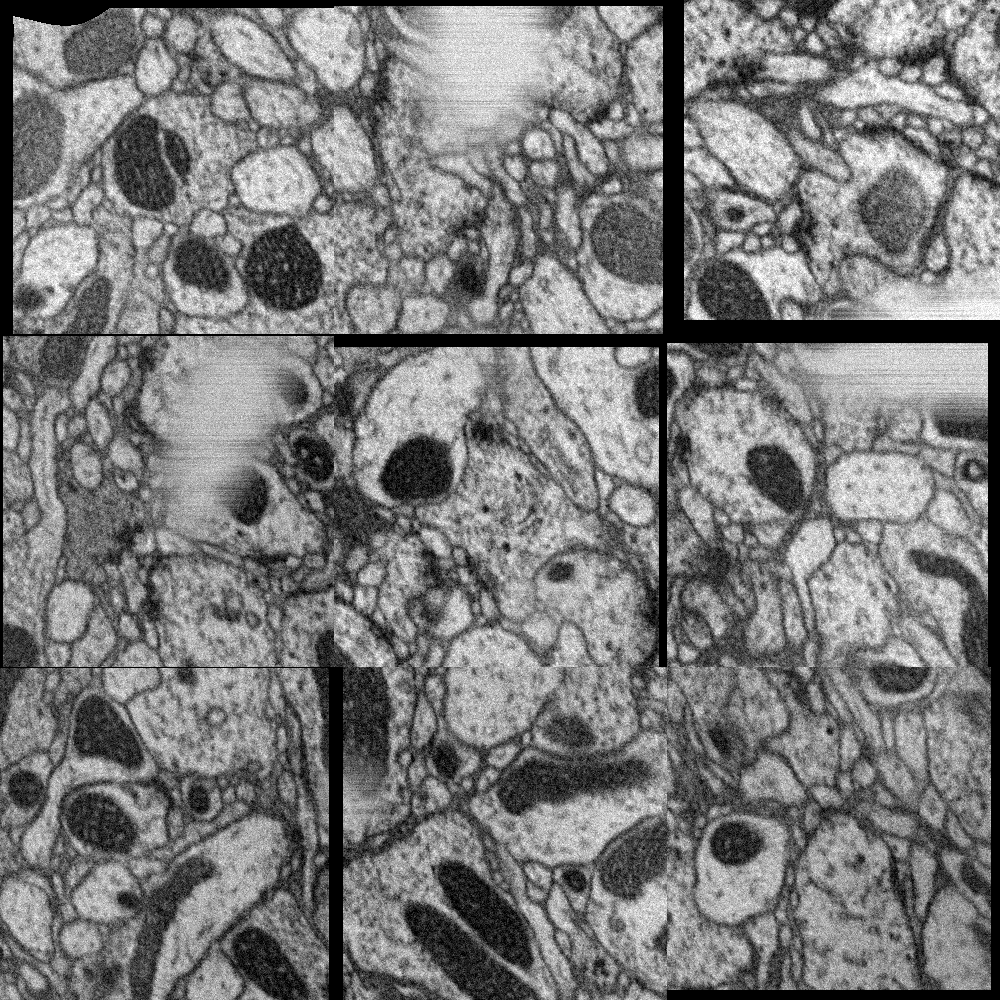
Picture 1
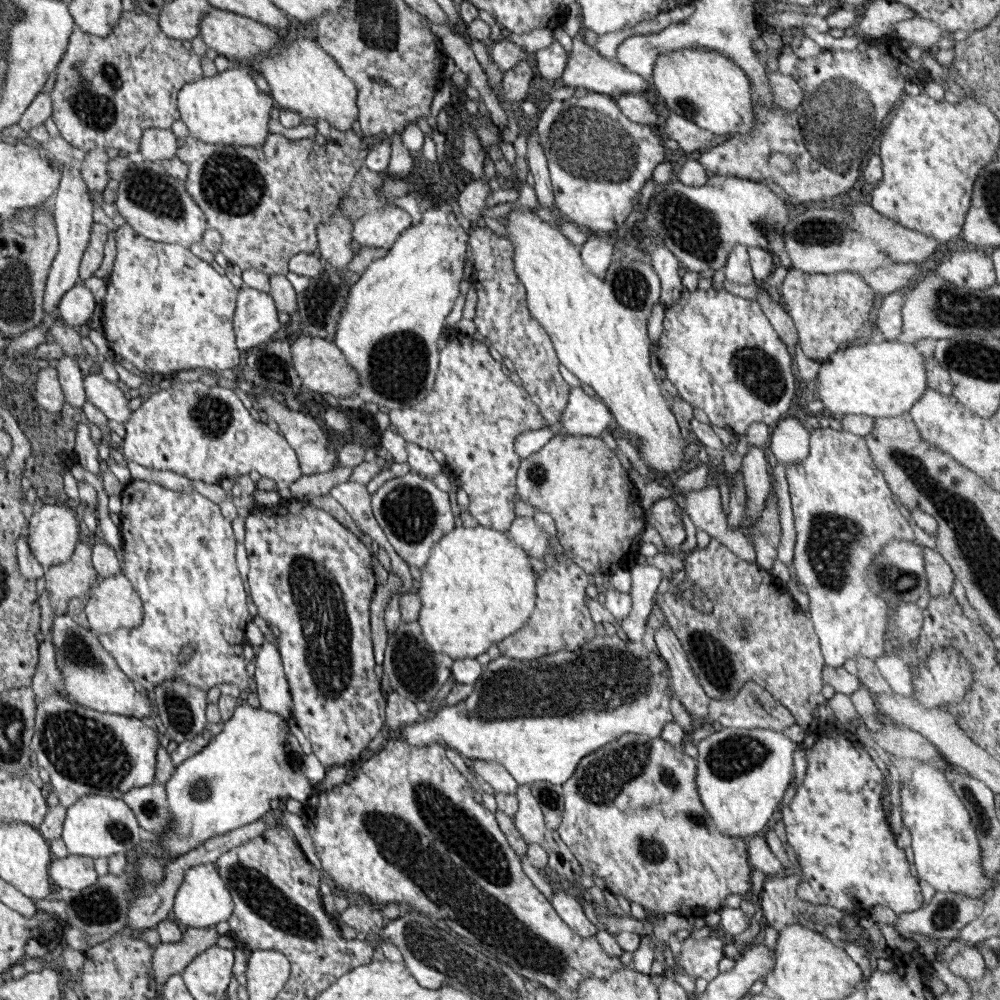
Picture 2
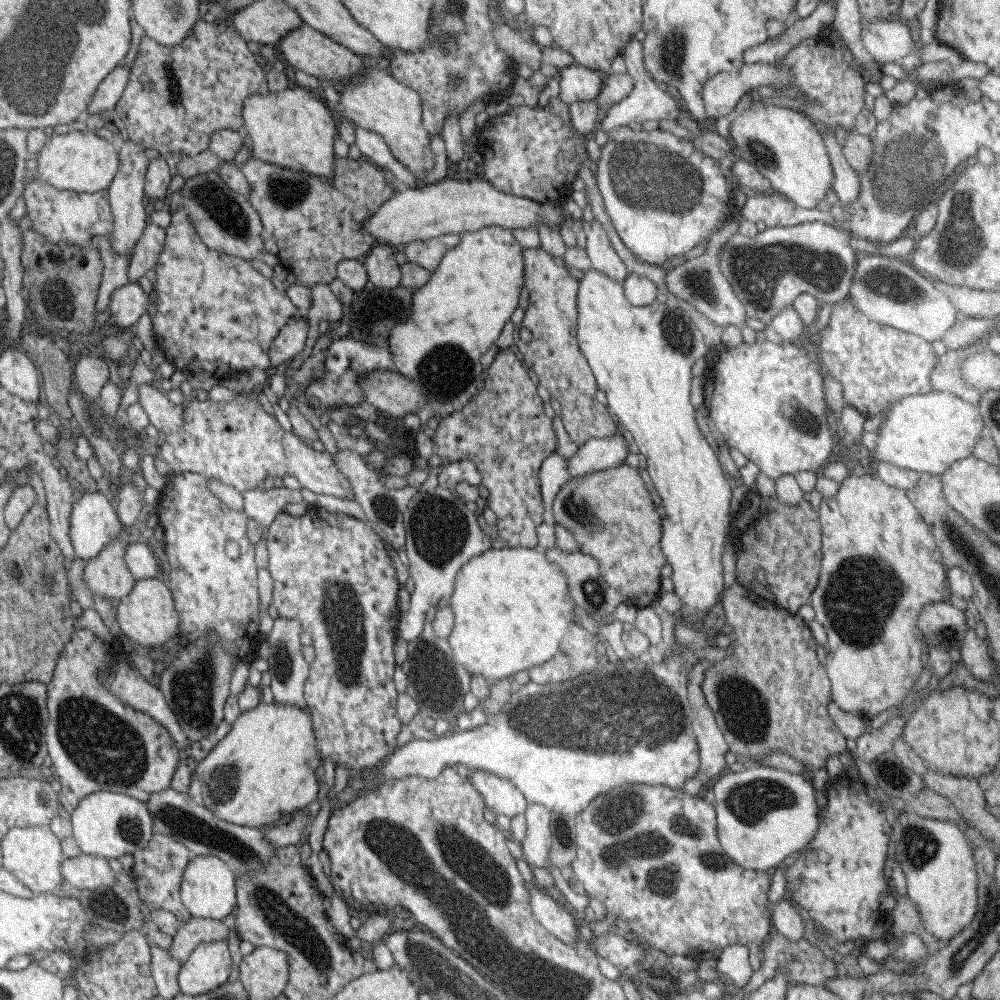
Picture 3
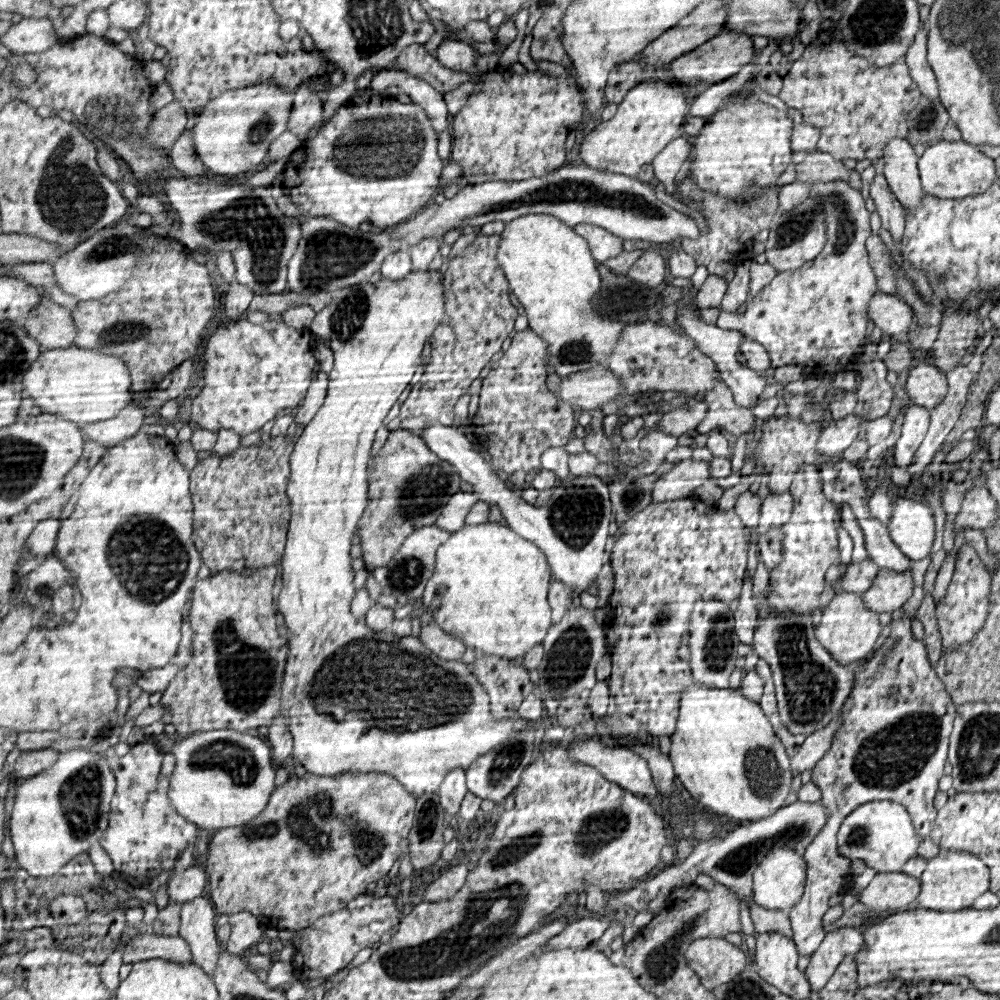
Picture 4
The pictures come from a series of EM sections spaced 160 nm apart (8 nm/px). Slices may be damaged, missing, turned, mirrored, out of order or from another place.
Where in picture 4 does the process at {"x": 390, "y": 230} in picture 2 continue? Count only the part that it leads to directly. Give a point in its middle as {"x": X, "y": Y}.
{"x": 601, "y": 244}

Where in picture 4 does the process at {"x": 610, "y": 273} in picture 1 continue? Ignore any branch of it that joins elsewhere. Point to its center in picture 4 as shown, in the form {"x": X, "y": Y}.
{"x": 376, "y": 161}

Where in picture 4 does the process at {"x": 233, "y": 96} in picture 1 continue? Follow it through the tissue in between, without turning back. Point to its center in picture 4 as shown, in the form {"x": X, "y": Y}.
{"x": 763, "y": 12}

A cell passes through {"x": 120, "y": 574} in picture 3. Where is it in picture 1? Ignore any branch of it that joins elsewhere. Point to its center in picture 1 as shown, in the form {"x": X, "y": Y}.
{"x": 87, "y": 654}

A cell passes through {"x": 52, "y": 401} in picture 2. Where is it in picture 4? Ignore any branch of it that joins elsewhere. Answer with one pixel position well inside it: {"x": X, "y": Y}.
{"x": 927, "y": 386}

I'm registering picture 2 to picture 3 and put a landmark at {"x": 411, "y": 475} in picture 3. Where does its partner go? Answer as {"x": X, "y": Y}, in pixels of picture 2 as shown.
{"x": 384, "y": 461}

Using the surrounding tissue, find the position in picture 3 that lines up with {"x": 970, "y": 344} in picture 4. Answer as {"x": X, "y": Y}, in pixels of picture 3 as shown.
{"x": 65, "y": 333}

